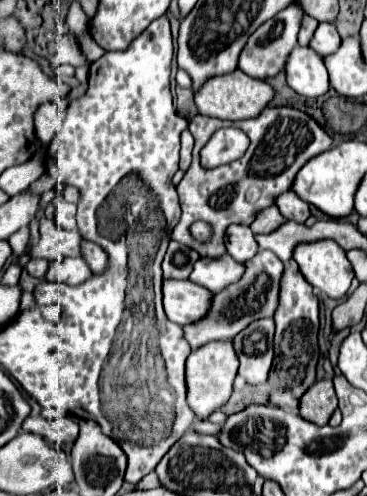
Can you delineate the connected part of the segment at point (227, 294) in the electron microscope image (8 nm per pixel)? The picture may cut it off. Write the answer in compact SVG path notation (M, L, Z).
M262 250L254 256L254 260L248 260L244 266L246 266L246 270L242 274L242 280L228 284L222 292L216 292L212 296L210 312L202 320L184 326L184 338L188 340L192 350L196 350L212 340L226 340L226 338L232 340L236 336L236 332L242 332L250 322L254 322L258 318L274 316L274 312L278 308L280 278L284 272L282 262L272 252Z

